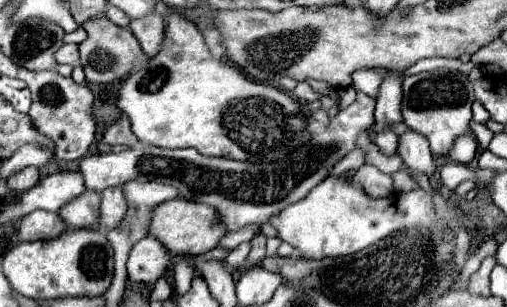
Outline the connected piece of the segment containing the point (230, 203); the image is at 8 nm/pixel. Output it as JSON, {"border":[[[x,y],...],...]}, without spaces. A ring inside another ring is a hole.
{"border":[[[358,93],[356,101],[350,107],[340,109],[338,115],[332,119],[334,127],[326,127],[324,133],[312,135],[310,145],[306,145],[306,149],[310,147],[310,151],[306,153],[308,165],[300,169],[296,169],[298,157],[286,159],[284,161],[286,169],[282,171],[276,171],[276,169],[264,171],[262,165],[252,165],[252,163],[222,159],[222,157],[206,157],[198,153],[196,149],[162,149],[154,145],[124,149],[120,153],[88,155],[80,159],[80,169],[84,173],[86,187],[92,191],[104,191],[106,187],[122,185],[132,179],[174,185],[178,187],[180,197],[188,201],[206,203],[218,209],[228,231],[236,231],[250,223],[262,225],[268,221],[268,217],[280,213],[288,205],[306,197],[314,185],[326,179],[334,163],[340,161],[346,153],[350,153],[356,147],[358,133],[372,127],[372,123],[374,123],[374,97]]]}

